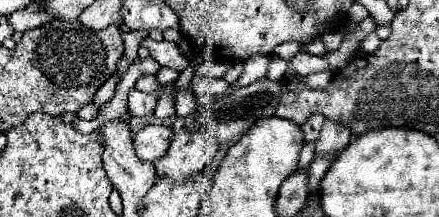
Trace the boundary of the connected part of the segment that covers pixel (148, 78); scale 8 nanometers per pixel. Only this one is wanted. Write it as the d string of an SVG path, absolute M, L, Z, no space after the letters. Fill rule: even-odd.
M144 74L144 76L140 76L140 78L136 80L136 86L134 86L134 88L144 90L144 92L156 92L158 96L162 94L162 86L154 80L152 74Z

